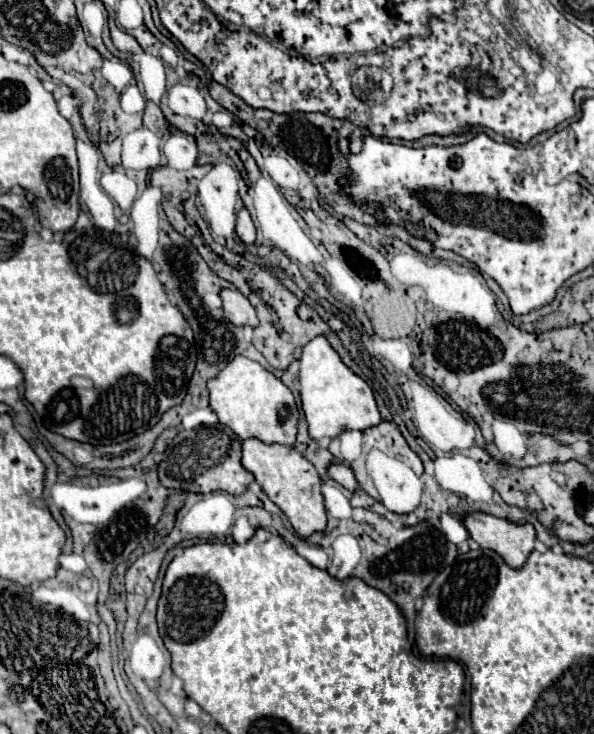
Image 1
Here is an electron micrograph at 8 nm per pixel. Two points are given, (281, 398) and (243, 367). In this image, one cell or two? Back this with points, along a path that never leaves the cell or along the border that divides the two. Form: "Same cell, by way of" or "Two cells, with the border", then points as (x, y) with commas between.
Same cell, by way of (258, 386)

